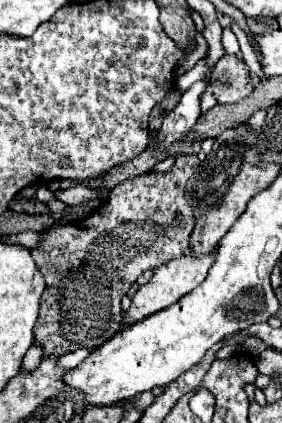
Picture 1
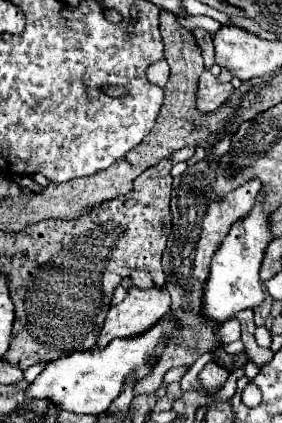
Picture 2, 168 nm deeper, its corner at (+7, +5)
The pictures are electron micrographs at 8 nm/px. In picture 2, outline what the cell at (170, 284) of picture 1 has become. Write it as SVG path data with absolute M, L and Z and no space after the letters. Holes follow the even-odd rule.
M156 286L150 290L132 288L124 302L108 310L96 346L104 348L112 338L140 336L148 332L168 312L170 312L170 296L166 288L156 288Z

